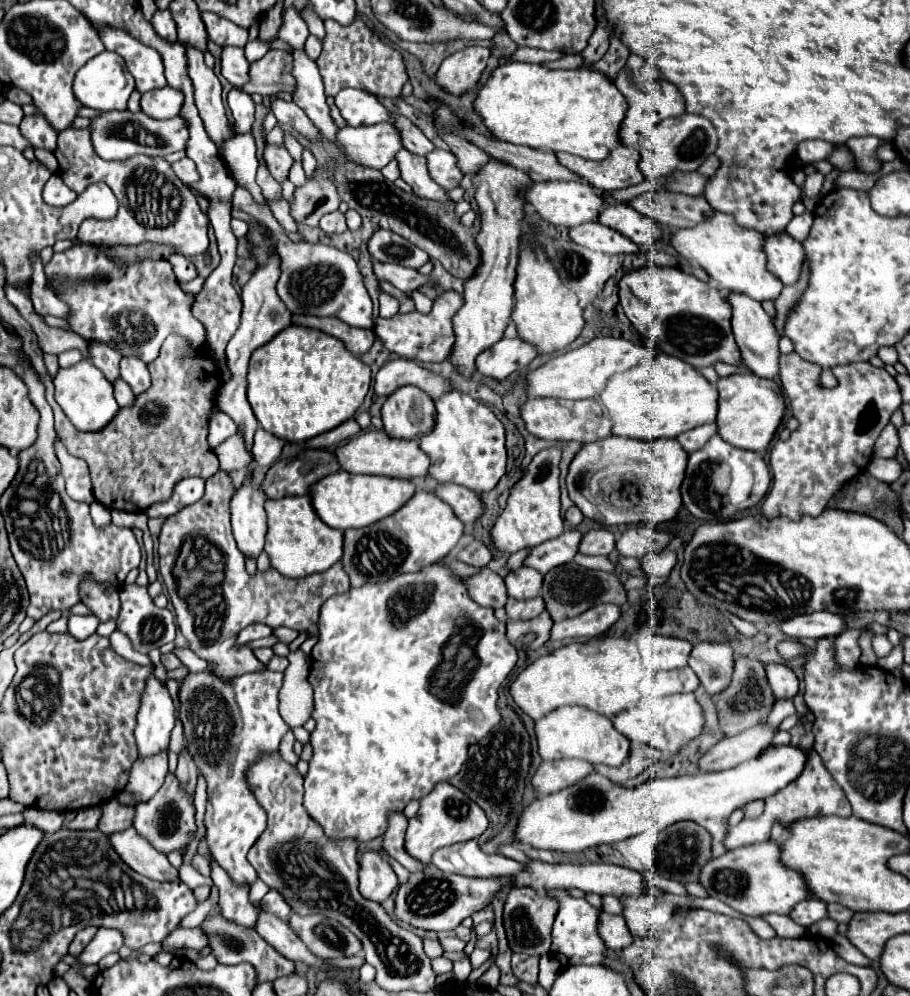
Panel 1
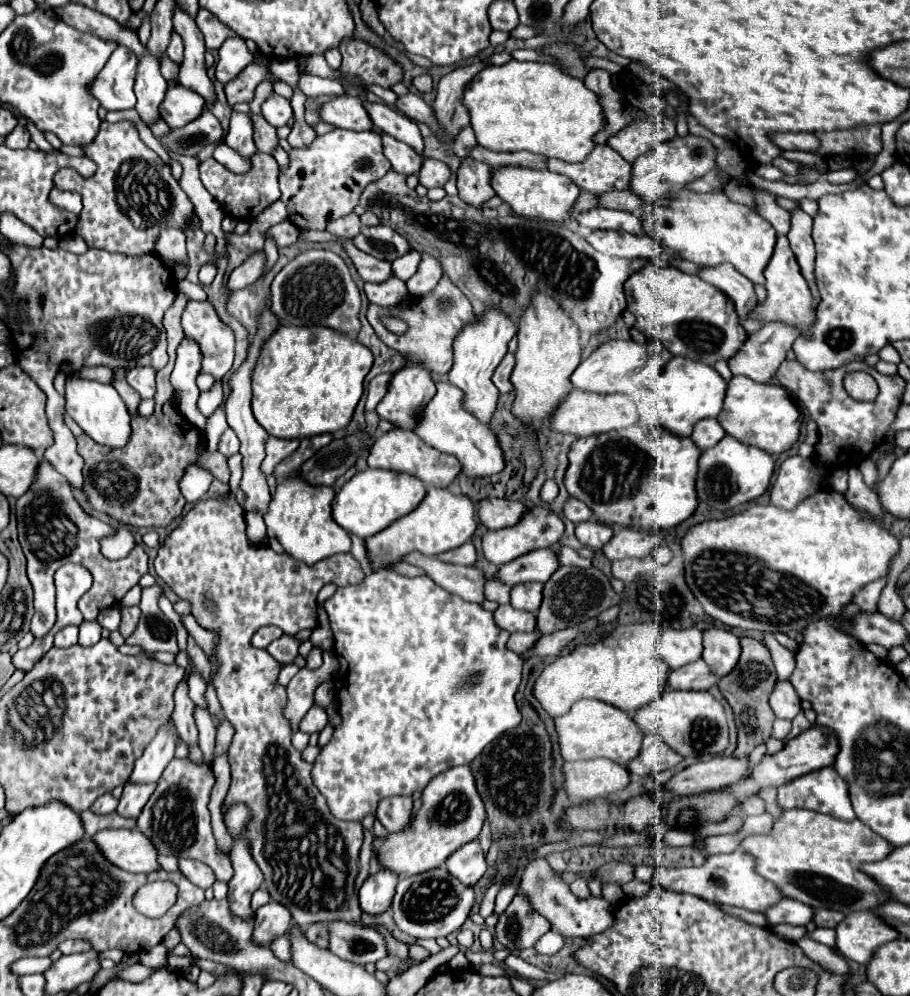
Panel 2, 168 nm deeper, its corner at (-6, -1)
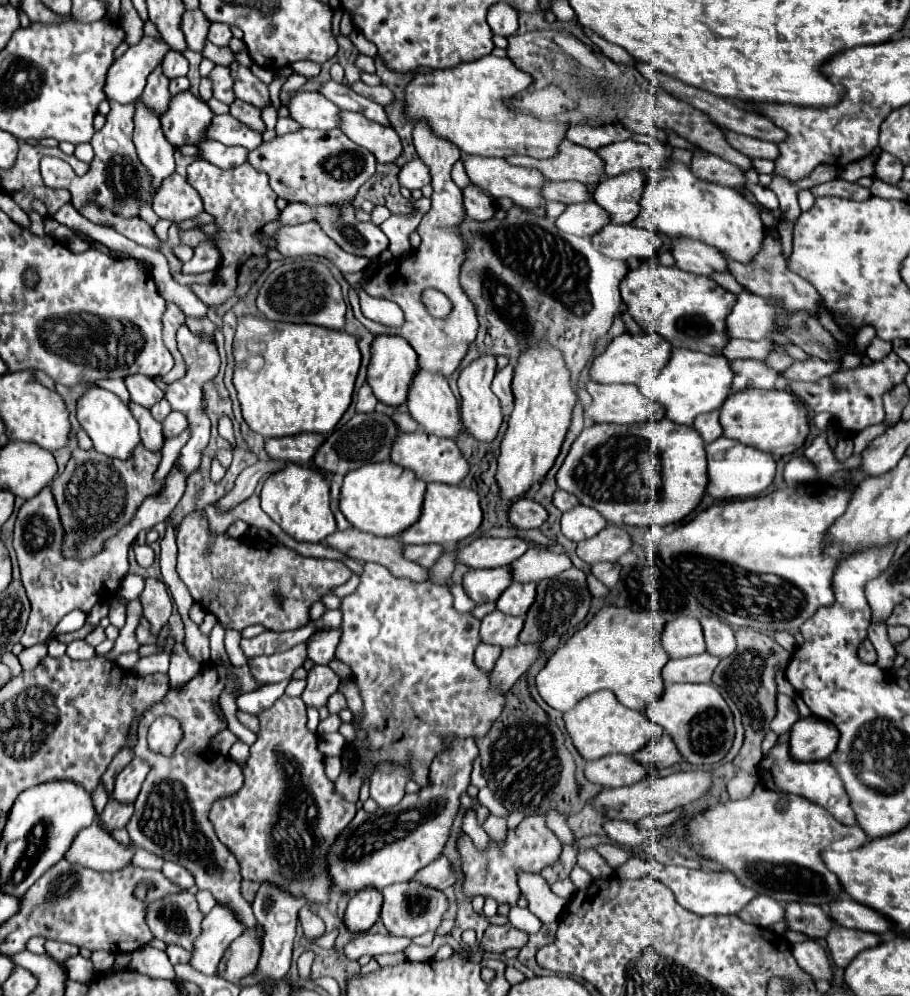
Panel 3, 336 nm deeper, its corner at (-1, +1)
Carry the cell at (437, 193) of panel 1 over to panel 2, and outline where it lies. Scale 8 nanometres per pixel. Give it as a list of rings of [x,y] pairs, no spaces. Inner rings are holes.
[[[372,127],[372,131],[380,133],[382,137],[382,147],[384,147],[384,155],[388,157],[388,161],[392,163],[392,169],[398,171],[398,173],[404,173],[404,175],[412,175],[412,173],[418,173],[420,165],[422,165],[422,157],[406,143],[400,143],[396,141],[394,137],[386,135],[382,129],[378,127]]]

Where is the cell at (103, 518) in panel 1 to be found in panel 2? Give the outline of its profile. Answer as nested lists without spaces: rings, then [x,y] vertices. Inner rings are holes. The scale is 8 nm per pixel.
[[[118,527],[118,533],[112,537],[104,537],[102,541],[102,553],[108,559],[120,559],[130,553],[130,549],[136,547],[136,541],[132,533],[126,527]]]

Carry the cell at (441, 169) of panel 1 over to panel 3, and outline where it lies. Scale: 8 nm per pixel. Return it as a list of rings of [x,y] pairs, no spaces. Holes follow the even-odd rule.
[[[411,159],[407,165],[403,165],[399,173],[399,183],[407,189],[423,189],[431,183],[431,173],[427,171],[425,163],[421,159]]]

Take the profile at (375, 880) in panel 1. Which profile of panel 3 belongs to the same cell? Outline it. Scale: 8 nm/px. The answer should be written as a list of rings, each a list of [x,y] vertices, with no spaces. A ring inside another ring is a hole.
[[[359,891],[359,895],[353,895],[347,911],[345,911],[345,925],[355,931],[367,931],[373,927],[373,923],[379,919],[379,907],[383,905],[383,895],[381,891]]]

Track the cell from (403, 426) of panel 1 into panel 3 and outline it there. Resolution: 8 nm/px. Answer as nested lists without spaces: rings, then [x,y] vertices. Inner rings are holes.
[[[381,335],[381,337],[375,337],[371,353],[373,357],[367,371],[367,383],[371,385],[373,395],[389,407],[403,405],[407,399],[407,391],[411,391],[415,371],[419,371],[419,357],[415,355],[415,349],[403,337]]]

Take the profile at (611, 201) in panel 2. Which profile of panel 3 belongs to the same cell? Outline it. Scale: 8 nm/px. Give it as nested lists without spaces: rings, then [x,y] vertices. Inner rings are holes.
[[[551,181],[543,187],[543,197],[547,201],[561,201],[561,203],[581,203],[591,201],[591,191],[587,185],[577,181]]]

